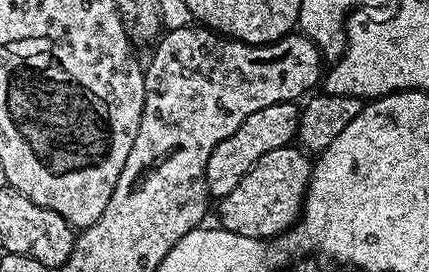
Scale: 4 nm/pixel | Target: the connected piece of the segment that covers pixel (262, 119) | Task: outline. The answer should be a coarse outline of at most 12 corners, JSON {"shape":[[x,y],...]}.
{"shape":[[271,103],[239,123],[211,159],[205,188],[226,197],[267,151],[293,145],[301,109]]}

